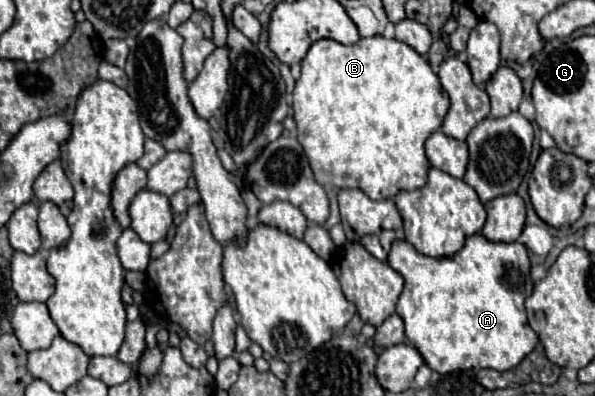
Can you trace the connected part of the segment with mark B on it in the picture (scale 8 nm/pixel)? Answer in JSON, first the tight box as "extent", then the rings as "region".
{"extent":[292,35,450,199],"region":[[[374,35],[374,37],[368,37],[368,39],[360,39],[358,43],[354,45],[342,45],[338,41],[332,41],[332,39],[320,39],[316,41],[310,49],[308,49],[308,55],[302,59],[302,75],[300,79],[296,81],[296,87],[294,87],[294,103],[292,103],[292,109],[294,109],[294,121],[296,121],[296,127],[298,127],[298,141],[300,145],[306,149],[306,157],[310,161],[310,167],[314,171],[314,177],[320,185],[336,185],[338,189],[360,189],[364,191],[370,199],[392,199],[398,191],[414,191],[414,189],[420,189],[426,185],[428,181],[428,169],[430,169],[430,163],[424,155],[424,141],[440,129],[446,113],[448,113],[448,107],[450,107],[450,99],[446,95],[446,91],[442,89],[436,73],[430,69],[428,61],[418,55],[412,47],[408,47],[406,43],[398,41],[398,39],[386,39],[382,35]]]}

